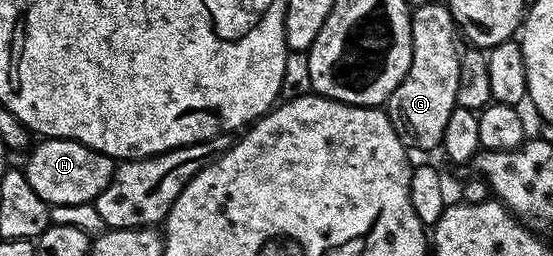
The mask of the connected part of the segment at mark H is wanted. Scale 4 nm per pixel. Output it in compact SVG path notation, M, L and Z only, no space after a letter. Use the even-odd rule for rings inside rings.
M63 137L42 139L37 143L38 146L34 145L29 150L30 158L27 159L26 165L24 164L24 172L28 183L32 183L32 191L36 191L36 195L40 195L40 199L44 199L51 207L89 206L114 178L115 158L104 155L84 143L69 141Z

